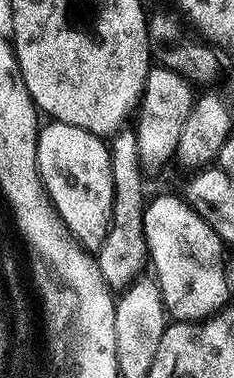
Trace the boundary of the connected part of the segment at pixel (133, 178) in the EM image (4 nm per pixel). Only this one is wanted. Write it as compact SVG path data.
M123 129L113 136L110 143L111 169L113 171L113 209L111 225L106 239L96 251L96 262L104 281L115 292L121 293L143 274L148 267L148 252L144 235L144 213L147 198L144 197L144 172L141 168L138 153L137 132Z

